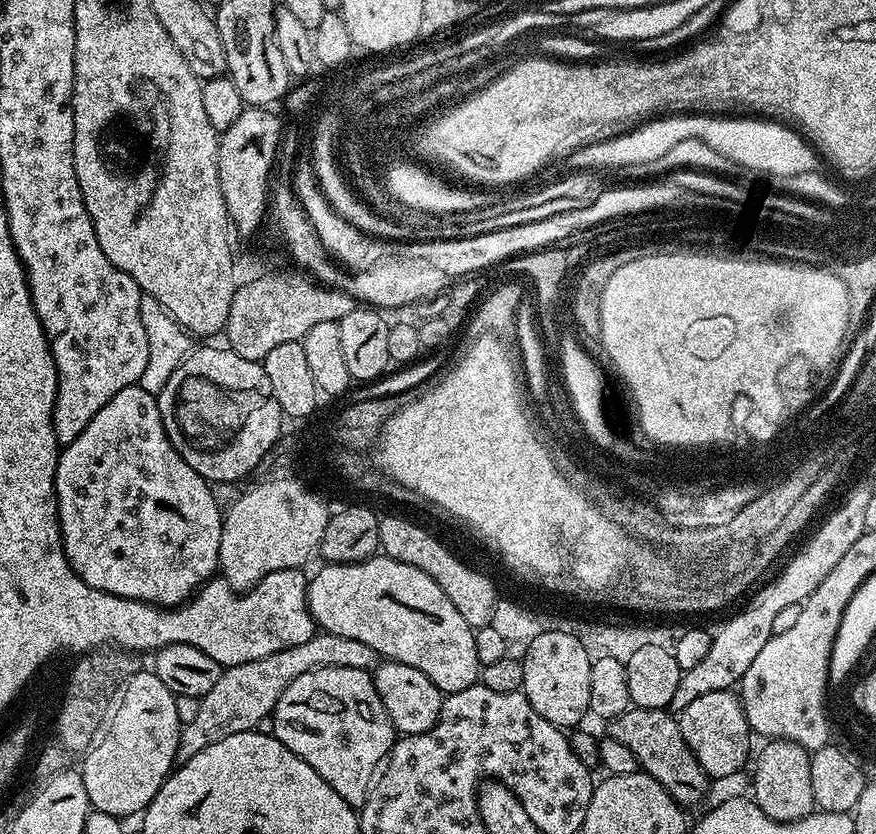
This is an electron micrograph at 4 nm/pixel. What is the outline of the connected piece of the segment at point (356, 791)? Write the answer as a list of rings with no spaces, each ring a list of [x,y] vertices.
[[[330,666],[310,670],[278,698],[270,717],[271,735],[306,762],[354,809],[366,802],[369,787],[398,733],[378,698],[369,670]]]

